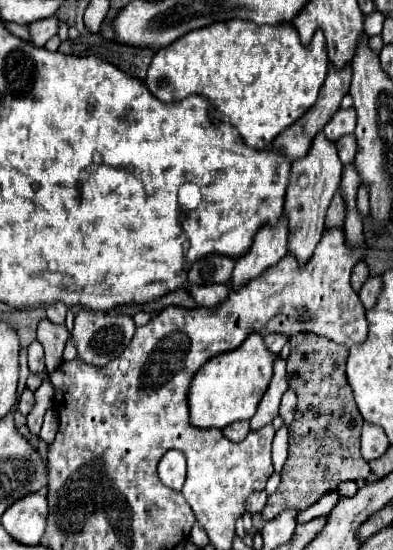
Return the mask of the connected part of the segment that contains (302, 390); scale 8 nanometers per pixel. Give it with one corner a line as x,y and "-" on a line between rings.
296,333
288,339
288,345
290,345
290,355
286,359
288,361
288,385
290,385
290,389
296,391
298,407
296,407
294,421
288,427
290,453
288,453
288,461
282,469
282,481
280,481
276,493
268,497
266,507
260,513
252,515
252,525
258,531
262,531
264,525
270,519
274,519
278,513
288,511
288,509
304,511
304,509
312,507
322,495
336,491
336,487
342,481
364,481
370,475
370,465
360,455
360,431
362,431
364,419
358,413
358,407
354,403
354,393
346,381
344,365
346,365
348,349
322,337
322,335
316,335
316,333

